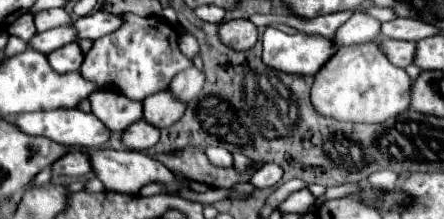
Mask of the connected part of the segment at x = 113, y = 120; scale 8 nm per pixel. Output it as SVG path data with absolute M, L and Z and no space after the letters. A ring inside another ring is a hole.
M94 91L90 95L92 113L112 131L124 131L142 119L142 103L114 91Z

